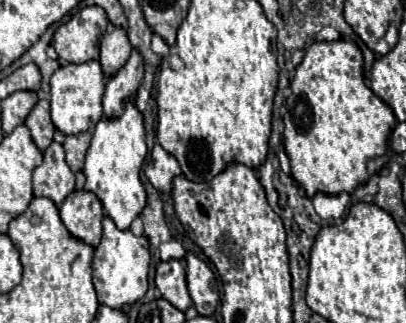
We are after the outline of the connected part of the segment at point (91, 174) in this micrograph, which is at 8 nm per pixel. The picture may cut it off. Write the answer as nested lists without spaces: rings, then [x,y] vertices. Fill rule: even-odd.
[[[133,103],[125,105],[121,117],[101,119],[97,123],[83,167],[83,173],[87,177],[85,189],[97,195],[97,199],[105,209],[105,215],[111,217],[121,231],[129,229],[133,219],[139,217],[147,205],[147,193],[139,177],[145,155],[147,155],[147,145],[145,145],[143,117]]]

